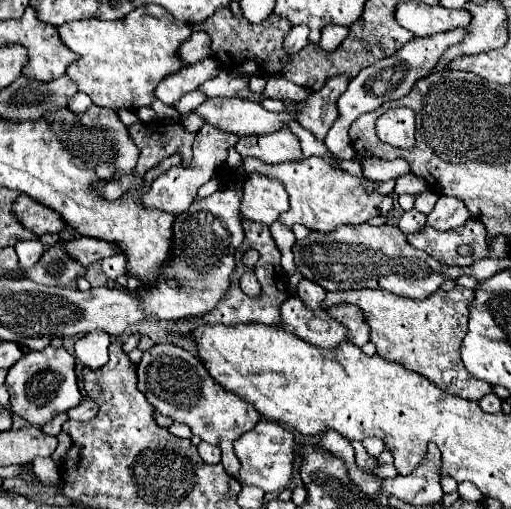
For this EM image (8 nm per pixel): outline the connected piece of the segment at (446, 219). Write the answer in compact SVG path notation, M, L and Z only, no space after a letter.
M440 196L434 210L426 216L426 226L434 230L452 230L462 226L470 218L468 208L452 196Z

